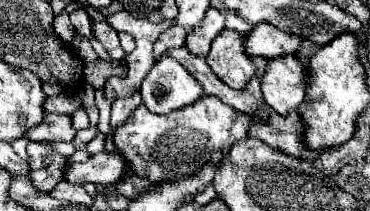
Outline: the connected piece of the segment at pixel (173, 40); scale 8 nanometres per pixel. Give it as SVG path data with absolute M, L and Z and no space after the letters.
M181 26L170 27L157 42L155 42L155 58L161 58L169 48L181 48L184 45L187 32Z

